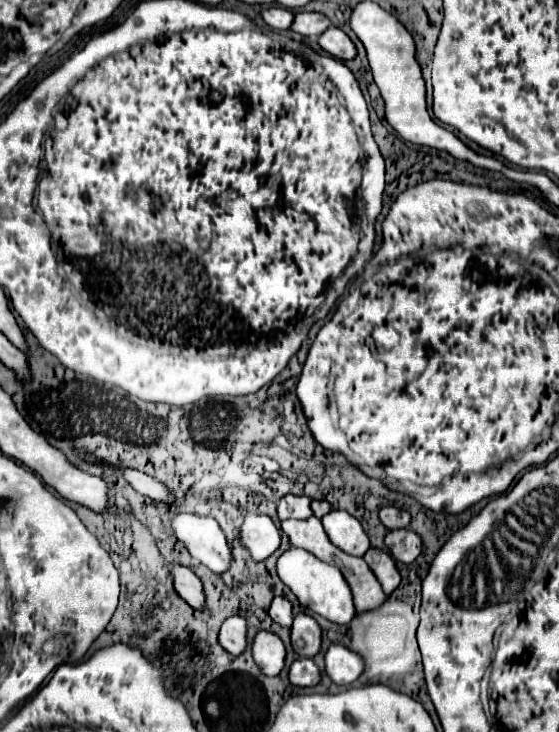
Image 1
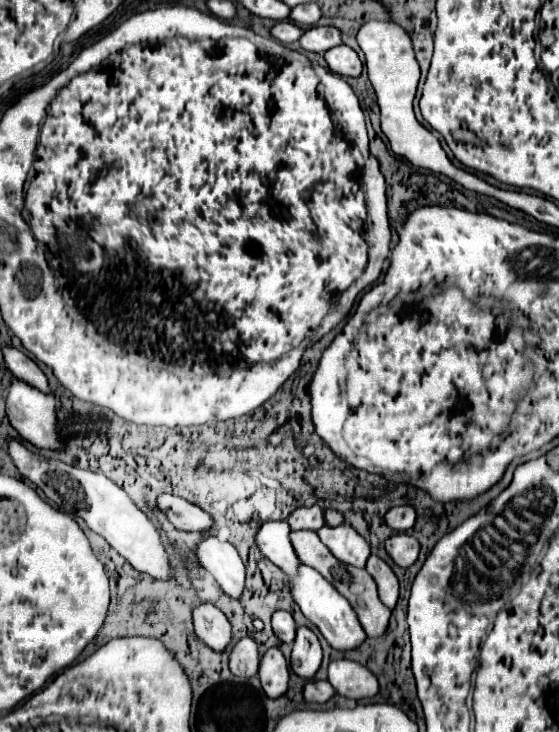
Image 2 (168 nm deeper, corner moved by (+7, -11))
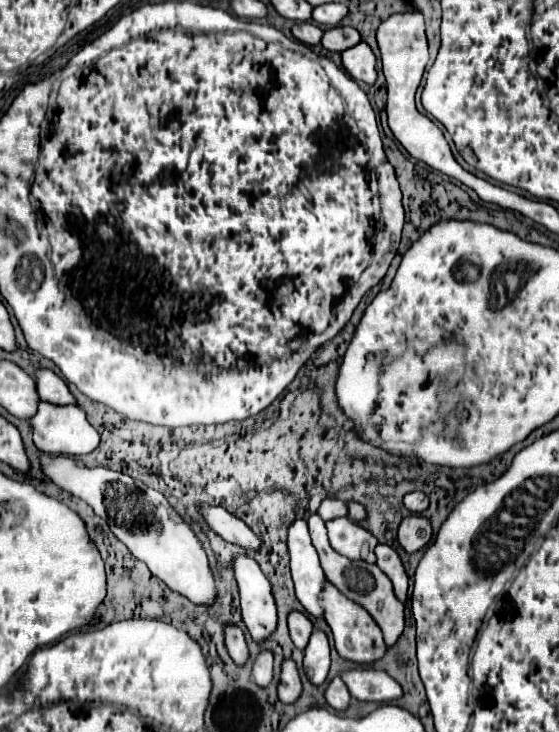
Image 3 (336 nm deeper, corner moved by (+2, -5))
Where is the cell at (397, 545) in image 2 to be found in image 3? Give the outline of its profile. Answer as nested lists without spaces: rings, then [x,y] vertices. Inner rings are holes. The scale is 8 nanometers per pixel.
[[[413,514],[413,516],[403,518],[401,526],[399,526],[399,534],[397,534],[399,544],[409,554],[423,548],[431,540],[431,536],[433,536],[431,522],[429,522],[429,518],[421,516],[421,514]]]

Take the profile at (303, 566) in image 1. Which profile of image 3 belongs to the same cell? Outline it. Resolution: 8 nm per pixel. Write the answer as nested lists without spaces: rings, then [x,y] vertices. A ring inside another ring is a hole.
[[[331,582],[323,588],[325,592],[321,594],[323,604],[325,604],[325,620],[333,632],[333,640],[335,640],[335,648],[339,652],[341,658],[351,660],[355,664],[373,664],[375,660],[383,658],[387,652],[387,646],[383,642],[383,634],[381,628],[377,626],[377,622],[373,622],[371,614],[361,608],[357,602],[345,598],[341,592],[337,592],[335,586],[331,586]]]

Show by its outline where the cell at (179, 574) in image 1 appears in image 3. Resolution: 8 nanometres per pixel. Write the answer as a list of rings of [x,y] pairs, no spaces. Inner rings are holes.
[[[227,624],[223,630],[225,630],[225,646],[229,650],[229,656],[233,658],[237,666],[243,666],[249,660],[249,650],[247,650],[247,642],[241,628]]]

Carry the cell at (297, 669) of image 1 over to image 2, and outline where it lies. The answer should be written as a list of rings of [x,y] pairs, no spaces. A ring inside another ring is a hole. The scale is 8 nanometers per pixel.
[[[312,680],[312,682],[306,682],[304,686],[304,698],[308,702],[326,702],[330,700],[334,694],[334,688],[330,686],[330,682],[324,682],[324,680]]]

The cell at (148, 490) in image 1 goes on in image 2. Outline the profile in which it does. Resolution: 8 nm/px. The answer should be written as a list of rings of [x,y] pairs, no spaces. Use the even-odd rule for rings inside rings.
[[[160,494],[156,500],[156,506],[160,512],[166,512],[168,520],[178,530],[192,530],[192,532],[206,532],[212,526],[212,520],[206,512],[202,512],[198,506],[172,496],[172,494]]]

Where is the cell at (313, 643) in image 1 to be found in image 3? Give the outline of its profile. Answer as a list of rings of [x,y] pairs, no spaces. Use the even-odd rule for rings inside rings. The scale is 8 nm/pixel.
[[[315,630],[305,648],[305,660],[303,660],[303,668],[309,682],[315,686],[321,686],[327,680],[329,666],[331,666],[331,658],[329,658],[327,636],[325,632]]]

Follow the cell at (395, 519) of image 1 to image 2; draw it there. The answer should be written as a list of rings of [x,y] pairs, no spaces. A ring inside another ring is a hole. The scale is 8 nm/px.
[[[410,506],[392,508],[384,516],[386,526],[392,528],[394,532],[406,532],[406,530],[410,530],[414,526],[414,520],[416,520],[416,514],[414,514],[414,508],[410,508]]]

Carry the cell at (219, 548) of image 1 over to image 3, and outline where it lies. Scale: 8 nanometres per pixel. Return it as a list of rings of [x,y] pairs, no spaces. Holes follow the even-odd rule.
[[[239,554],[233,560],[233,570],[241,594],[243,622],[253,642],[261,644],[269,640],[277,628],[277,606],[271,584],[261,572],[259,564],[247,554]]]

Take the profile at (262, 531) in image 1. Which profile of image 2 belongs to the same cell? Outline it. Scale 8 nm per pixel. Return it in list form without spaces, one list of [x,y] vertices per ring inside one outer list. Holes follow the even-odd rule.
[[[264,522],[256,532],[256,546],[264,558],[280,566],[288,576],[296,574],[300,560],[288,540],[290,528],[286,522]]]

